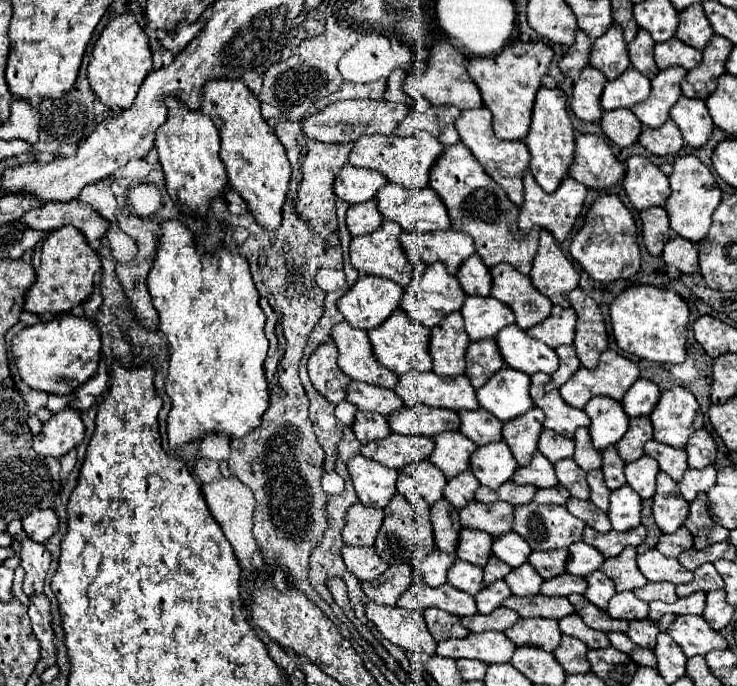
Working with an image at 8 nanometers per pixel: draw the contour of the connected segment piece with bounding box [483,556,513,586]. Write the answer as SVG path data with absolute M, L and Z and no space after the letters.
M491 556L489 562L487 562L487 566L485 566L483 570L485 570L483 584L489 586L489 584L493 584L493 582L497 582L497 580L503 580L503 578L513 570L513 568L511 568L509 564L501 562L497 556Z

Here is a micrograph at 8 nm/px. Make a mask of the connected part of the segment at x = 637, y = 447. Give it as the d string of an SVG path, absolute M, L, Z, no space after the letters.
M641 416L641 418L631 418L629 420L629 430L627 434L621 438L621 442L617 444L617 450L619 450L619 456L625 460L625 462L635 462L639 460L645 452L643 452L643 446L647 440L653 438L653 424L647 416Z

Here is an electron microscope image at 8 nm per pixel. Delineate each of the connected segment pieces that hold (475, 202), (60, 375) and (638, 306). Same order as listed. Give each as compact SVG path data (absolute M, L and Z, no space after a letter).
M459 142L443 150L441 158L433 166L429 186L441 196L443 204L447 206L451 228L473 236L477 254L489 268L507 262L521 274L531 272L533 256L537 254L537 242L523 240L517 228L519 208L507 198L503 188L493 178L489 178L489 174L481 168L481 164L475 160L469 148L465 148L465 144Z
M73 314L55 316L47 322L23 328L13 338L13 356L23 382L47 394L71 394L97 374L101 358L101 338L97 324Z
M631 286L611 302L613 336L621 350L639 358L663 364L681 364L685 360L689 308L673 290L657 286Z

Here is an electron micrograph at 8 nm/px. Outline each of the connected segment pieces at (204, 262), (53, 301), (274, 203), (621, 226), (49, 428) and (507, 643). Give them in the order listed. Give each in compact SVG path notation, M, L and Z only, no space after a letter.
M179 220L161 224L163 236L157 246L157 258L147 276L147 288L153 306L159 314L159 330L169 342L169 374L165 390L173 400L167 418L169 446L179 450L191 442L201 442L207 434L225 434L227 438L241 438L261 426L261 416L269 408L265 356L269 340L265 340L265 314L259 308L259 294L251 280L249 264L243 256L221 248L215 256L197 254L191 232Z
M63 226L53 234L47 234L39 242L39 266L35 268L37 280L25 296L25 310L33 314L61 314L71 312L73 306L83 304L93 294L93 278L101 268L99 254L87 244L87 238L73 226Z
M211 80L205 84L201 110L213 120L221 134L219 156L225 164L229 186L247 202L257 224L267 230L277 230L283 220L291 166L285 156L285 146L261 116L261 102L241 80Z
M615 194L599 196L587 212L583 228L575 234L569 252L593 280L613 282L619 278L631 278L641 268L641 252L633 214Z
M63 408L49 422L43 424L41 434L37 434L33 438L33 448L41 456L55 456L55 458L59 458L59 456L67 454L71 448L77 448L81 444L83 436L85 436L85 424L81 420L81 412L73 412L73 408Z
M481 632L469 634L461 640L437 642L437 654L445 658L475 658L485 664L507 664L513 658L515 646L503 632Z

